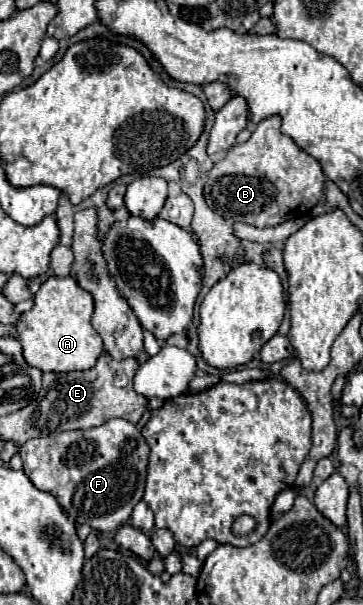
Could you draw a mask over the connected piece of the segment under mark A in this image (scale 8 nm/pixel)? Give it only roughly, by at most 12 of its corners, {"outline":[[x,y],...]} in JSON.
{"outline":[[73,276],[41,284],[17,324],[27,364],[93,368],[93,296]]}

